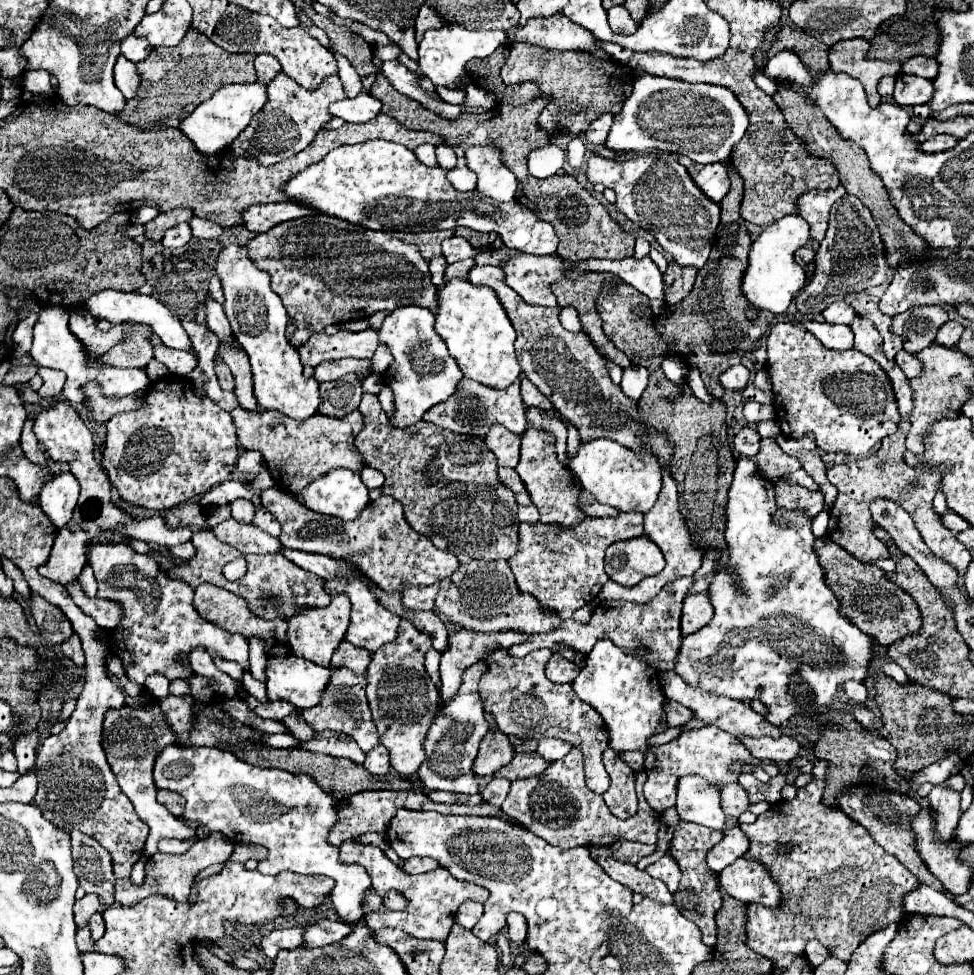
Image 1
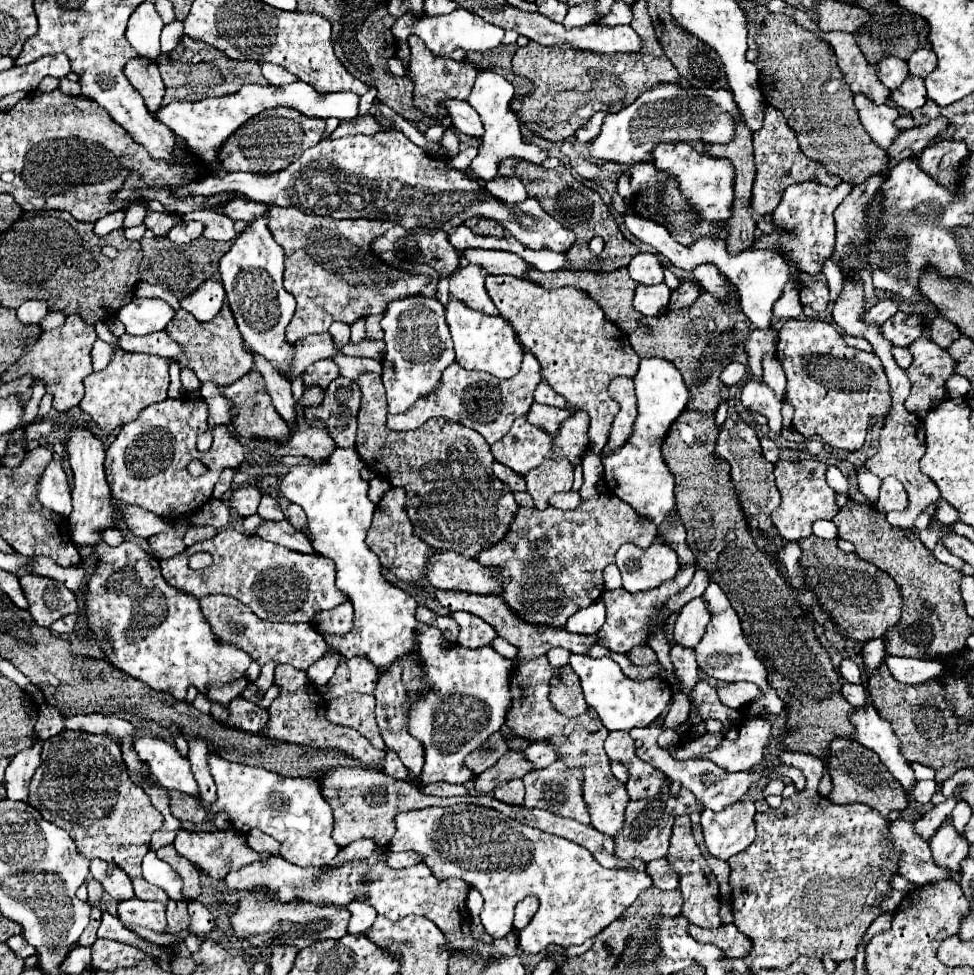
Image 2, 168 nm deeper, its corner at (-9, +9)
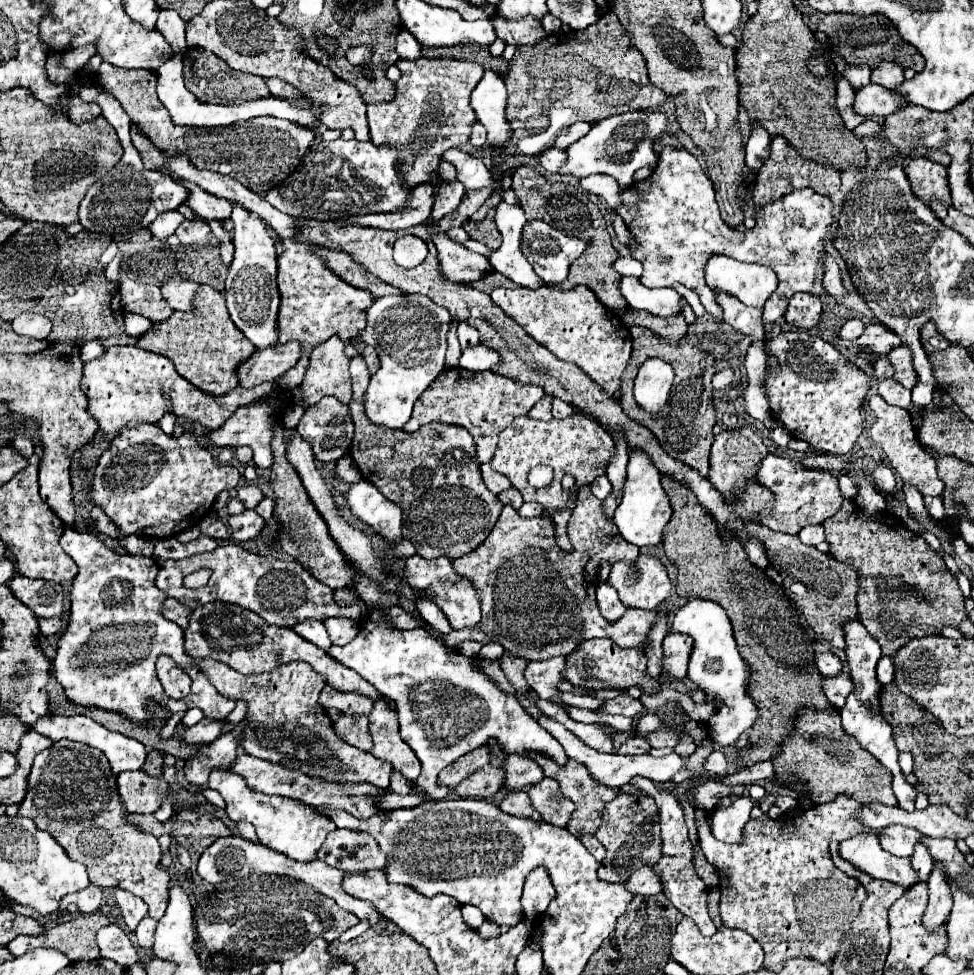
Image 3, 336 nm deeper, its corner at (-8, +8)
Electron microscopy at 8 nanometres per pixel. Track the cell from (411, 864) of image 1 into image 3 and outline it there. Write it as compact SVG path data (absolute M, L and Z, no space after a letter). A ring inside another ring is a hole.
M334 830L318 850L318 858L328 866L342 868L348 874L382 870L388 866L388 856L378 848L378 842L366 832Z

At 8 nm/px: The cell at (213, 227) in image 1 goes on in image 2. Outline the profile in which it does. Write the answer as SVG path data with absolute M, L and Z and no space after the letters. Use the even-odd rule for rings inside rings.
M193 211L193 213L183 215L183 219L201 221L205 225L203 237L207 237L207 239L231 241L231 239L237 237L237 233L235 233L235 221L227 219L221 213L215 213L215 211Z

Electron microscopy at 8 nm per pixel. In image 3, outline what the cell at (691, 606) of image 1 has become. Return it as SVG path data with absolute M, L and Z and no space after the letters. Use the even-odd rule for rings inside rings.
M668 632L664 638L664 660L662 668L676 680L682 680L686 676L686 664L690 658L692 640L686 634L680 632Z

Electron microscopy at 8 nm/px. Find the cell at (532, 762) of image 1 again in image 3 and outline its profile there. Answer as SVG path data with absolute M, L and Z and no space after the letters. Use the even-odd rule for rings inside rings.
M488 764L476 770L474 774L470 774L464 782L460 782L456 786L456 794L462 798L478 796L480 800L488 800L502 788L504 788L504 768L496 768Z

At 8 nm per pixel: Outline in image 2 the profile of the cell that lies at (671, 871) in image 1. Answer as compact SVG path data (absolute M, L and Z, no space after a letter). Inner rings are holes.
M657 859L647 863L647 875L653 879L653 887L657 889L677 889L679 885L679 877L675 875L675 871L671 871L671 865L667 863L667 859Z

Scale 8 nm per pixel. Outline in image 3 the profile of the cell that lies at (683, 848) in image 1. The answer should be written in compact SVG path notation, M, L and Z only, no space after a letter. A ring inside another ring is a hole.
M670 794L668 800L660 800L658 798L658 810L660 810L660 804L666 804L670 806L668 812L660 812L660 824L662 824L662 858L658 860L658 864L654 866L656 872L660 874L660 880L662 880L662 886L664 886L664 894L668 896L668 900L678 908L678 912L682 912L684 916L690 916L696 926L700 928L700 932L704 936L712 936L716 932L716 926L714 922L710 920L708 916L708 908L706 908L706 896L708 896L708 888L706 884L702 882L702 878L696 874L694 870L694 850L692 850L692 844L688 840L688 828L686 828L686 822L684 822L684 814L682 814L682 808L678 804L678 800Z

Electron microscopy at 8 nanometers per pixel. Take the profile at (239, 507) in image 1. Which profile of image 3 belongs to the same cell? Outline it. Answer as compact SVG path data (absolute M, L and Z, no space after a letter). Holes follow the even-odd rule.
M246 484L246 486L238 486L236 498L238 498L246 508L256 508L258 502L264 498L264 494L262 494L262 490L260 490L256 484Z

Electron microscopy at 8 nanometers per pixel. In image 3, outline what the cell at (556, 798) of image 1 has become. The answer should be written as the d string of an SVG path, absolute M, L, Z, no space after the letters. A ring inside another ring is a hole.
M544 778L538 784L528 788L528 796L532 800L534 810L542 816L544 822L554 824L554 826L566 826L572 812L574 812L574 802L566 800L562 796L558 782L552 778Z

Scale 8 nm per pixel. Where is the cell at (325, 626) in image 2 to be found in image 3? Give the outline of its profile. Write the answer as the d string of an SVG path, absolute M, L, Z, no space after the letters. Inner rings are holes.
M326 618L324 626L330 634L332 644L336 646L348 644L358 634L358 624L356 620L350 620L350 618Z

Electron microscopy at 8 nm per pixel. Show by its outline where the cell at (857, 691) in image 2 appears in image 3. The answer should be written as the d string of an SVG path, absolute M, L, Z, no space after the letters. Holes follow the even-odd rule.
M840 674L840 676L834 676L834 678L826 678L822 682L822 690L824 690L824 694L826 694L826 698L830 700L832 706L842 708L842 704L846 702L846 696L854 688L852 688L852 680L846 674Z

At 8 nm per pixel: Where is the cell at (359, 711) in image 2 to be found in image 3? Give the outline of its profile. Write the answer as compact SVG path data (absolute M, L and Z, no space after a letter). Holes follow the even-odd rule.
M346 712L338 714L338 720L334 722L334 732L346 740L348 744L370 752L372 750L372 740L370 740L370 730L368 730L368 716L350 716Z

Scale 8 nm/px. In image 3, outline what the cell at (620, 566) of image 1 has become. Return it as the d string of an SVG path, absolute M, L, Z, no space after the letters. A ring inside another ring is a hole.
M640 554L636 560L620 560L612 564L610 586L620 594L620 600L630 608L652 610L672 592L672 582L666 566L656 556Z

